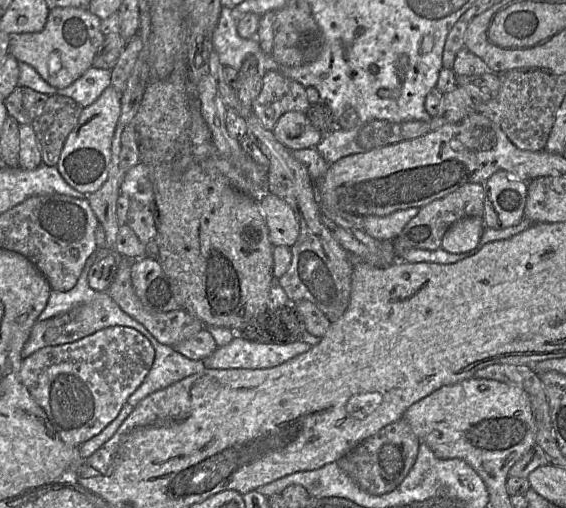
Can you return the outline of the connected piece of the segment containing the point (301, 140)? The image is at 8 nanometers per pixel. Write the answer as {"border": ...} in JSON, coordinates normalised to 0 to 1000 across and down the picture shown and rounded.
{"border":[[[521,219],[500,224],[481,262],[511,295],[557,291],[571,272],[571,262],[546,240],[537,222]]]}

